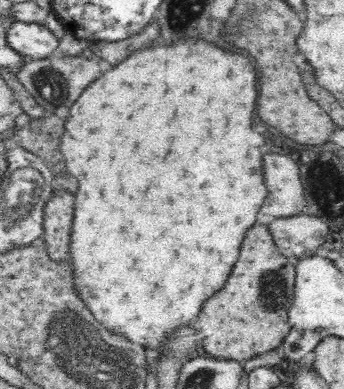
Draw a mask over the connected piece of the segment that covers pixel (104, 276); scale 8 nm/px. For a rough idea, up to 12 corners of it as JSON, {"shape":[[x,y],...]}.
{"shape":[[133,50],[70,107],[70,261],[147,348],[267,196],[257,72]]}

